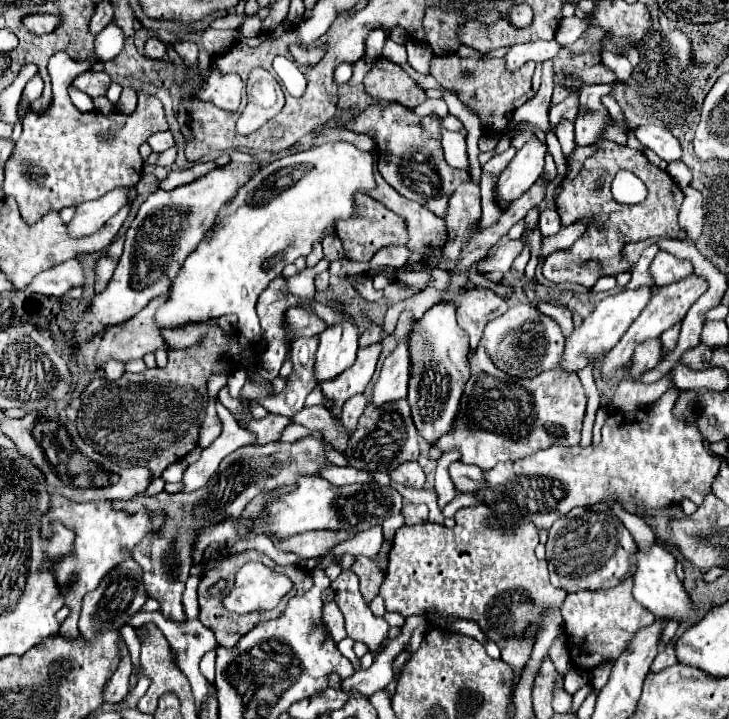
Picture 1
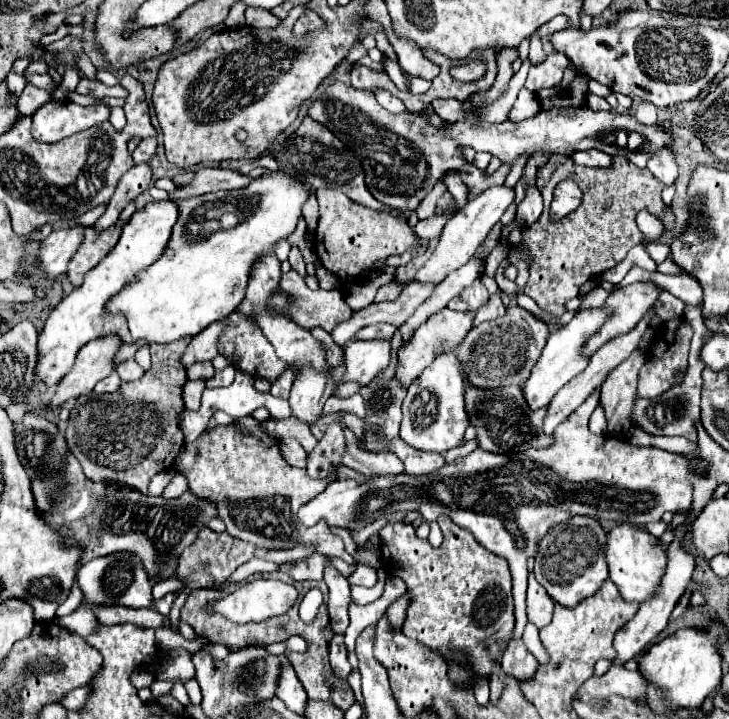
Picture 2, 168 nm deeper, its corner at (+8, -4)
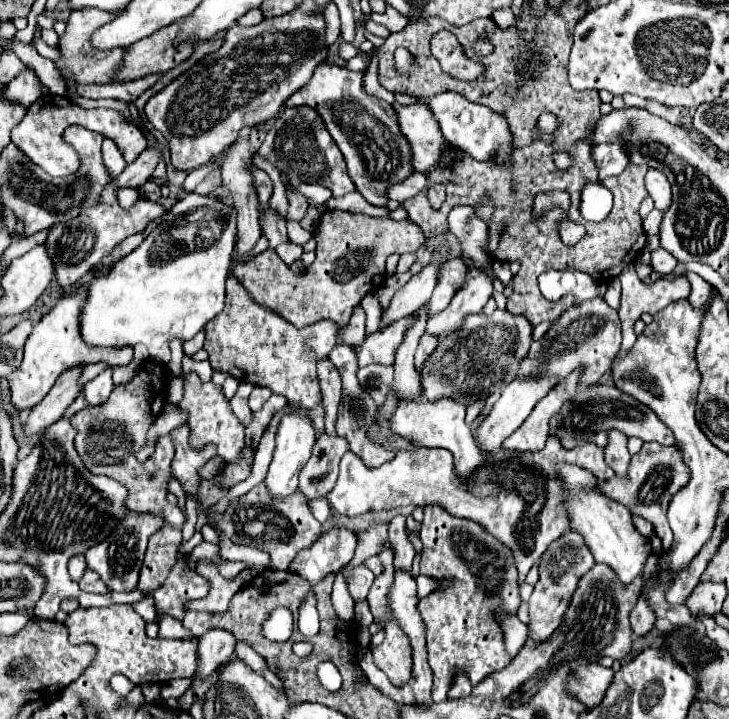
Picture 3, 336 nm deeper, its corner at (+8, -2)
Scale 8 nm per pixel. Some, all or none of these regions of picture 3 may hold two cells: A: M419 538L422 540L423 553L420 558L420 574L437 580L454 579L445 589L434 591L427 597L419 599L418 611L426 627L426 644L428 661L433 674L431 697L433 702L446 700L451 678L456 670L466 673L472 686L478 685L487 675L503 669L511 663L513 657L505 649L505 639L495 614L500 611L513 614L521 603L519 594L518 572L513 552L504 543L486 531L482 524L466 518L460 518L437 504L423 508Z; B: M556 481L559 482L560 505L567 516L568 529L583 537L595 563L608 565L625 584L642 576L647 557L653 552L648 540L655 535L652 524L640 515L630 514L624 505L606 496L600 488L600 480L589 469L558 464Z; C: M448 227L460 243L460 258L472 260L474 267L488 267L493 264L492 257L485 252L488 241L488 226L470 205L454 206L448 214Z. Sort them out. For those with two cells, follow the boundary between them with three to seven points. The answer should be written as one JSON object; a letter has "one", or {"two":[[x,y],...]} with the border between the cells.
{"A":"one","B":{"two":[[632,515],[631,523],[641,534],[648,538]]},"C":"one"}

